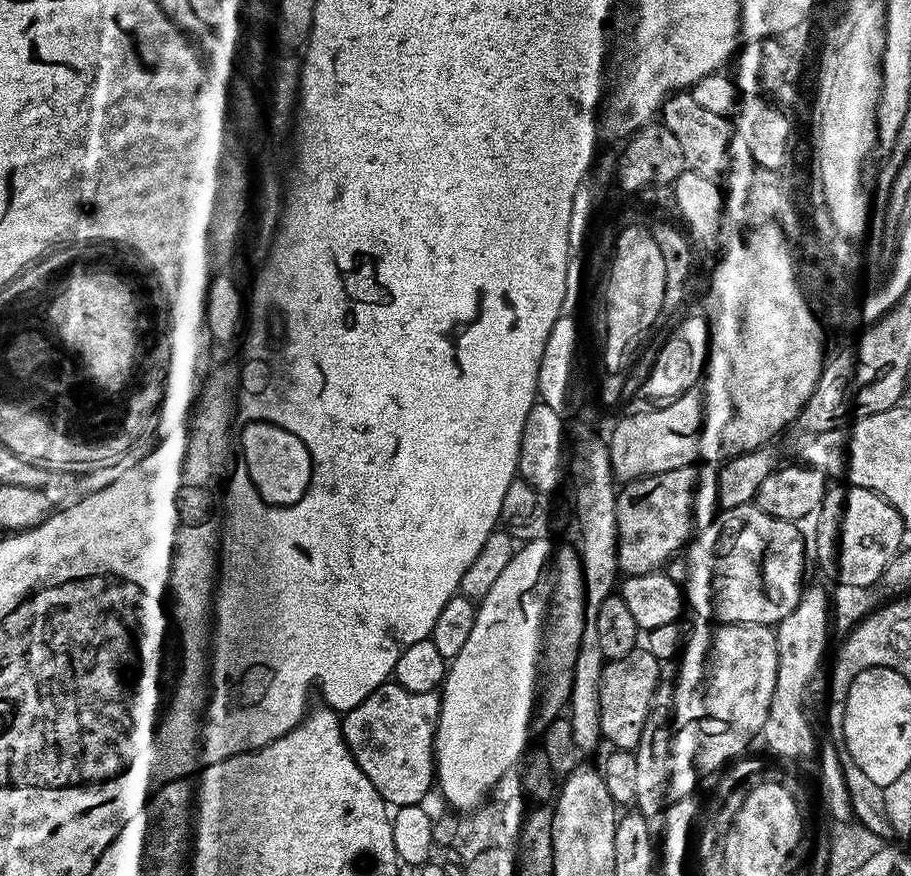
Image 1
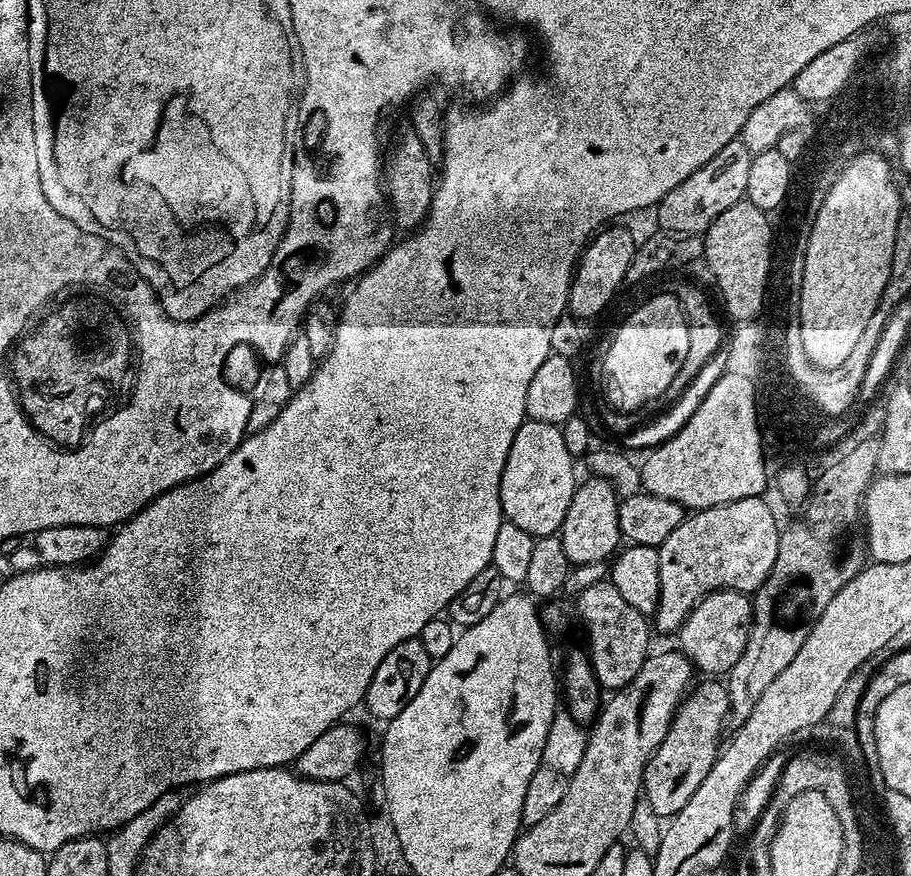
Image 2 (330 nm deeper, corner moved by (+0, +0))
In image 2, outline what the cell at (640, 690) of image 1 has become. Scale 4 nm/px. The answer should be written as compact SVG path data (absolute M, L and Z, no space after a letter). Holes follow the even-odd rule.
M708 678L705 684L697 683L694 690L680 702L674 718L670 722L670 730L666 730L666 738L654 750L650 762L646 762L644 771L644 786L642 791L650 798L651 808L661 818L677 816L694 798L694 790L702 786L706 774L710 774L710 766L714 766L716 757L720 754L722 747L722 736L720 731L730 720L728 707L727 683L718 681L716 678Z

